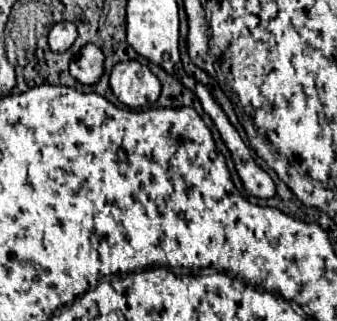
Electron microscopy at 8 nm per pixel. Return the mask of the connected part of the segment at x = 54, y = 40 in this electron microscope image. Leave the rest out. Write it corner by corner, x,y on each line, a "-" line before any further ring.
57,22
49,32
49,48
53,52
65,52
77,38
77,28
71,22

